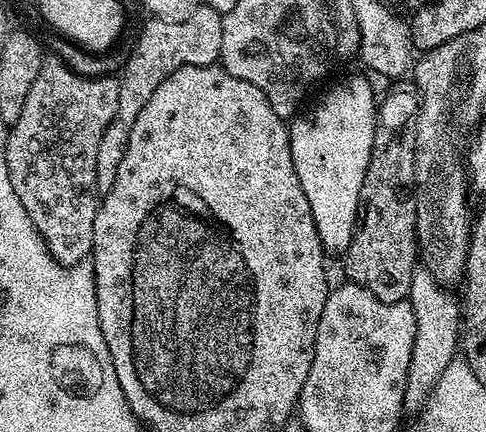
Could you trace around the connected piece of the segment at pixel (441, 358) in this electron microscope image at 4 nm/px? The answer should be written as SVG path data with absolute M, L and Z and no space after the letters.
M415 269L408 299L412 312L416 312L416 340L412 344L412 364L408 364L408 380L404 388L407 411L421 411L440 372L444 372L460 350L460 302L446 290L449 289L434 278L431 270Z

